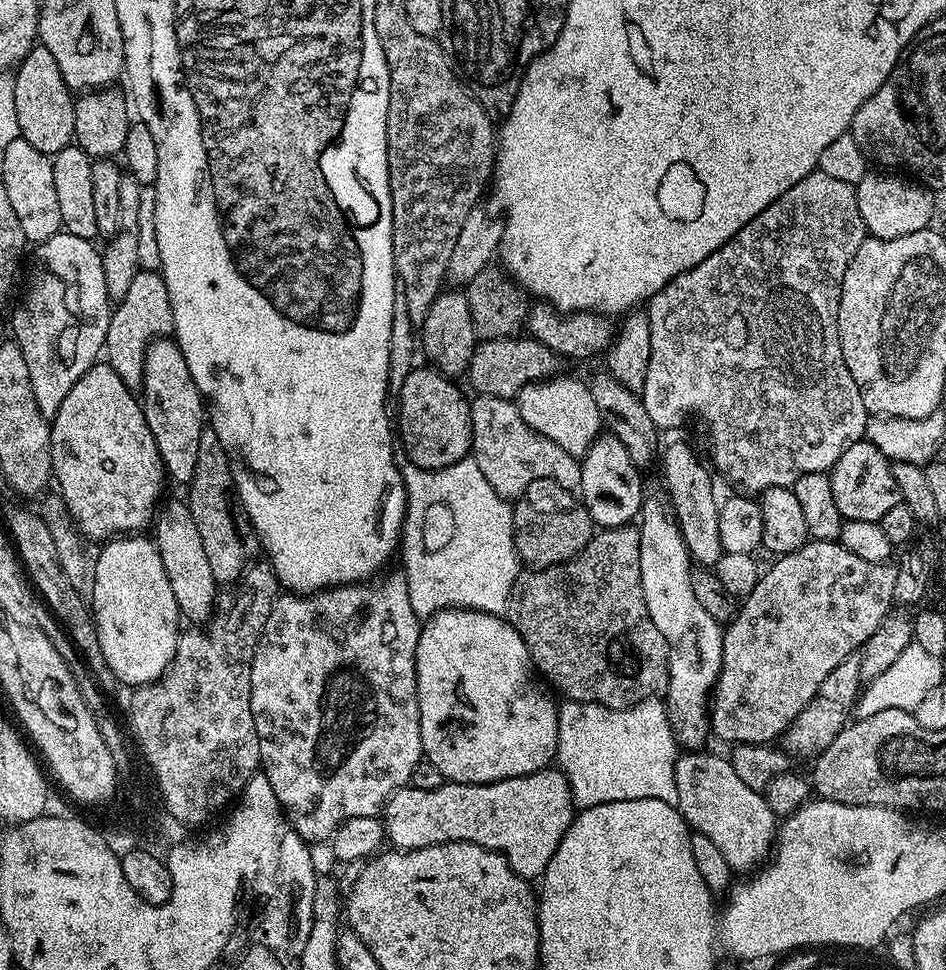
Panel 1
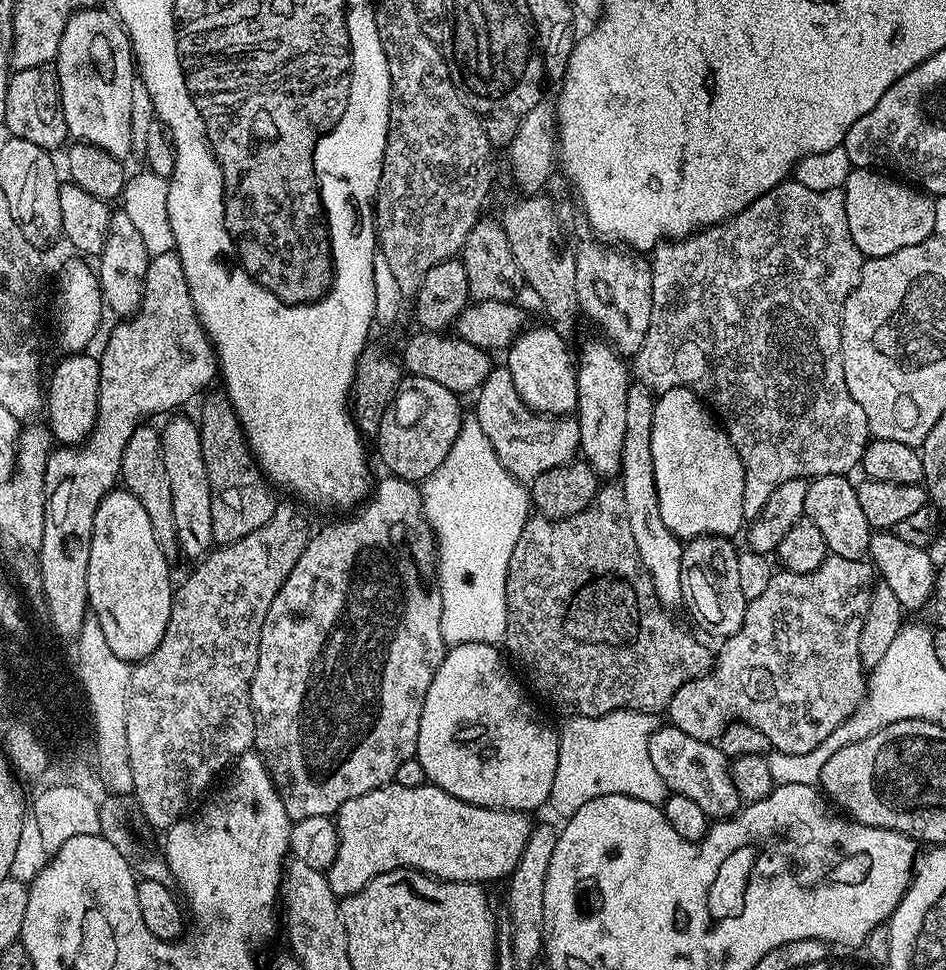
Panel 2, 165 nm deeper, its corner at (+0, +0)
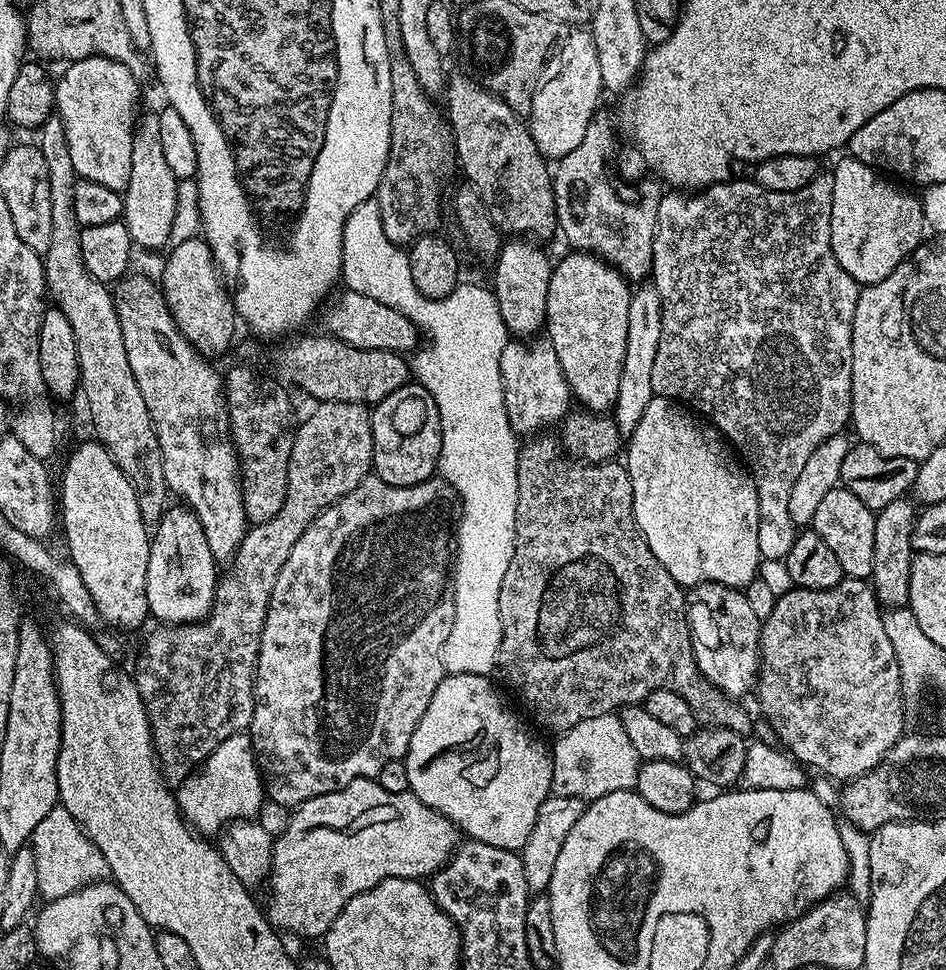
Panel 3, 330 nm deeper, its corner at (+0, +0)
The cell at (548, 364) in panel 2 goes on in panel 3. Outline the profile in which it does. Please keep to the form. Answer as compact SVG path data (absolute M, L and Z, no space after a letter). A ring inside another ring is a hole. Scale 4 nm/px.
M508 238L503 241L500 251L496 253L494 265L496 273L492 276L490 291L496 297L502 322L509 333L528 338L545 327L546 294L550 290L550 274L553 261L539 248L539 243L528 238Z

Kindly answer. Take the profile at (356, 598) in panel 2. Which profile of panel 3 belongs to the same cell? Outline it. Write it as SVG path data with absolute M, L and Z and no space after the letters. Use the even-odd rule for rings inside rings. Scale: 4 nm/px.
M369 474L365 480L358 482L358 486L354 486L354 490L350 490L350 494L341 496L338 502L334 502L325 512L318 514L318 518L314 518L314 522L310 522L310 526L306 526L306 534L302 534L302 538L298 538L298 542L294 542L294 550L290 550L290 558L286 558L286 566L282 566L282 570L278 570L278 578L274 582L274 590L270 594L270 602L266 610L266 622L262 626L262 634L260 635L260 649L256 659L256 678L252 682L254 714L246 729L248 735L252 737L252 749L256 755L256 765L260 767L260 779L264 782L264 795L271 803L280 804L283 808L289 810L295 810L299 808L302 802L306 802L310 798L318 798L322 794L342 790L346 786L350 786L350 782L355 780L376 777L382 770L382 766L386 766L386 762L403 760L410 746L410 738L414 734L422 714L426 714L426 706L430 706L430 698L434 698L434 690L438 690L438 686L446 675L442 666L442 646L454 626L452 577L454 575L454 557L456 554L456 525L459 522L460 496L454 490L454 486L450 486L450 482L446 482L442 478L433 478L418 482L414 486L390 486L386 482L382 482L382 478L378 478L375 474Z

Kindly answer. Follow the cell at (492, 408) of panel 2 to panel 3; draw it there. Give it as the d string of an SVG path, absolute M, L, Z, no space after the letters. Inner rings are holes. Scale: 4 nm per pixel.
M520 338L509 339L500 359L506 418L513 432L517 434L540 434L548 430L551 424L559 425L568 415L574 400L562 366L558 363L558 354L554 354L554 346L548 343L547 339L536 339L531 342ZM532 342L533 344L528 344Z

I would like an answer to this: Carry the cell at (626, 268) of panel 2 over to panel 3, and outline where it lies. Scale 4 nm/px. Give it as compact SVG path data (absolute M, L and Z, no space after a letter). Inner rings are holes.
M604 110L597 111L590 126L586 126L582 142L578 142L578 147L570 150L570 154L563 156L555 165L551 175L556 227L560 232L564 231L565 238L572 243L571 247L575 251L588 252L600 260L605 260L607 264L618 269L629 282L644 282L652 275L654 230L658 222L658 202L662 188L659 183L651 184L648 180L642 181L635 188L616 173L616 136L618 137L618 132L613 121L612 124L608 121Z

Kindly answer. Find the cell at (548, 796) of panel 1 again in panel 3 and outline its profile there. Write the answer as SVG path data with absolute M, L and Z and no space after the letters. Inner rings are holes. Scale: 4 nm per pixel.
M372 778L355 780L350 782L350 786L346 786L342 790L334 790L330 794L322 794L318 798L310 798L306 802L302 802L299 808L289 815L286 830L282 830L282 834L275 837L272 841L272 870L270 873L272 893L268 896L268 906L266 904L268 921L272 924L273 928L284 934L296 931L300 936L323 937L324 933L327 932L330 925L334 922L334 918L338 918L338 914L346 906L346 902L350 902L350 898L370 890L375 884L382 882L386 878L420 880L421 878L435 876L447 864L453 852L456 851L461 843L461 840L462 836L456 825L450 823L442 813L434 811L430 806L426 806L426 802L422 802L409 791L402 794L386 794L386 790L382 790L382 786L378 786L375 779Z

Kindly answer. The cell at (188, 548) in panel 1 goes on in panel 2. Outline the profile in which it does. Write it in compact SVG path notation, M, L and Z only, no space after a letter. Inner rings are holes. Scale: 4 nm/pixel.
M141 426L130 434L126 448L122 450L122 466L120 480L123 487L142 502L146 514L150 517L150 526L154 530L154 538L158 538L164 555L172 558L177 555L176 531L174 530L174 501L170 498L170 477L166 475L166 462L162 462L162 446L160 432L157 429Z

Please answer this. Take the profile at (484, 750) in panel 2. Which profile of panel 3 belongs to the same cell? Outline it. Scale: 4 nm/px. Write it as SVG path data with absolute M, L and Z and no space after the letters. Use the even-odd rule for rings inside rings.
M478 674L445 675L410 738L403 762L408 791L442 813L468 840L519 852L526 846L530 830L534 830L538 806L542 806L552 790L552 749L524 728L523 722L504 705L492 682Z

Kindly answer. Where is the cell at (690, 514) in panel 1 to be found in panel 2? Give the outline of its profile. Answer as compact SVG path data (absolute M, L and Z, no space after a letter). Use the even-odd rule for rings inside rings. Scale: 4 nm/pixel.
M701 538L684 544L682 554L683 607L704 632L727 638L744 624L748 599L743 596L738 579L738 548L728 538Z

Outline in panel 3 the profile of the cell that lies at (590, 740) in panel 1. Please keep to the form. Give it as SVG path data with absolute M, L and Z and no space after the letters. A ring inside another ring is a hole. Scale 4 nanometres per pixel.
M619 715L586 718L586 722L578 722L578 726L559 733L555 739L556 744L551 745L551 795L591 802L606 794L635 789L642 761L626 735Z

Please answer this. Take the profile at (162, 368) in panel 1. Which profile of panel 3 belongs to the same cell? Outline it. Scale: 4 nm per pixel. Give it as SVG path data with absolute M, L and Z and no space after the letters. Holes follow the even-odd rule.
M187 506L169 507L154 525L146 562L146 602L151 619L161 625L195 624L203 620L216 597L218 561L206 546L202 522Z

